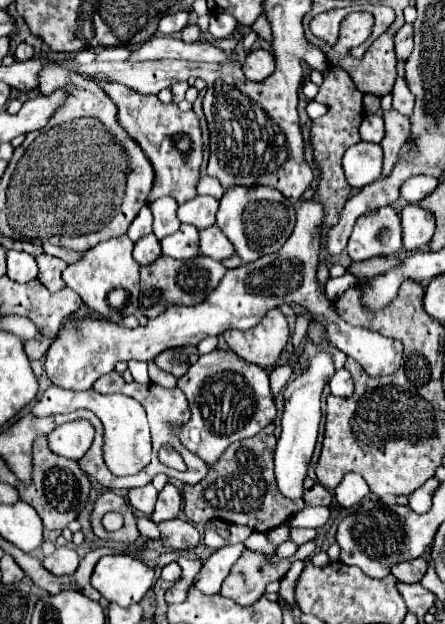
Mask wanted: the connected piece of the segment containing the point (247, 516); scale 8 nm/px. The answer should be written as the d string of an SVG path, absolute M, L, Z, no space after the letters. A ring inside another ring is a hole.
M274 423L264 427L258 435L250 437L250 439L242 439L238 443L232 443L222 459L210 467L206 479L202 479L196 485L184 485L184 513L188 517L188 521L194 523L208 523L212 517L214 519L222 519L228 523L236 523L236 525L246 525L252 531L270 531L282 523L286 523L290 519L290 515L294 515L296 511L306 507L306 499L308 505L326 505L330 507L332 503L332 495L328 489L324 489L318 481L308 479L306 481L306 497L304 499L284 499L278 493L276 487L276 479L274 479L274 463L272 463L272 455L274 455ZM240 449L242 449L242 471L238 467L238 457L240 457Z

